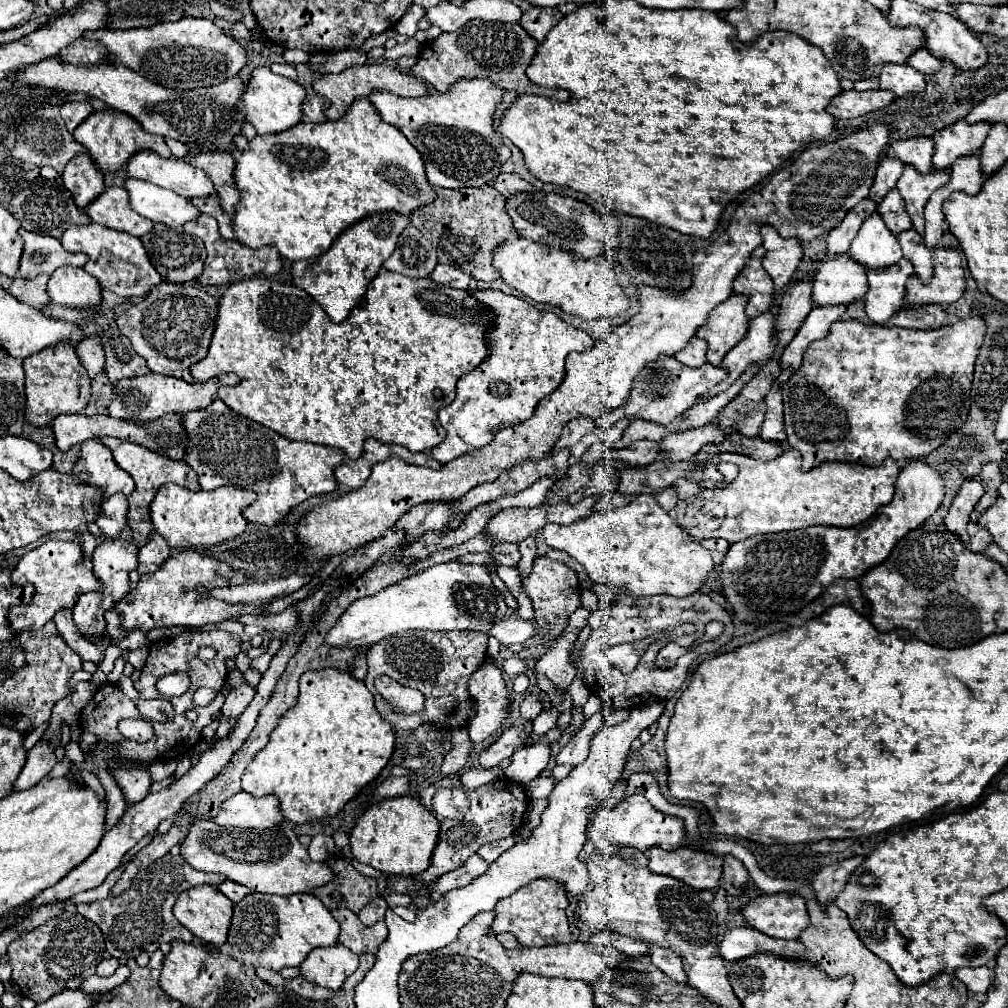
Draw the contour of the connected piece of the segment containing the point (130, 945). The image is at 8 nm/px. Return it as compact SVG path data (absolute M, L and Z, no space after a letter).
M165 854L159 862L147 866L147 870L141 870L135 876L135 882L131 884L131 890L121 894L119 898L107 898L91 904L77 904L77 912L85 918L93 920L101 932L105 934L107 952L115 958L137 958L149 944L161 944L161 942L193 942L193 934L185 930L177 918L173 916L171 908L177 900L177 896L193 886L199 884L211 884L219 886L225 878L221 874L207 874L191 868L181 854Z

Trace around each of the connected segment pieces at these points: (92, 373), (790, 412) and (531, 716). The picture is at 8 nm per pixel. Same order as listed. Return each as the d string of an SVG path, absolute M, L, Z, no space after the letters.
M97 334L87 336L77 346L77 356L79 356L79 362L83 362L83 366L87 368L89 378L95 378L105 366L105 354L103 354L103 348L99 344L99 336Z
M967 318L959 320L951 326L943 326L939 330L903 330L903 328L887 328L887 326L875 326L875 324L861 324L857 320L847 322L835 322L827 334L827 338L813 342L807 348L807 358L799 370L799 374L793 374L789 382L783 386L783 404L785 404L785 432L791 448L797 448L803 456L801 470L813 470L815 466L823 462L861 462L865 466L879 466L885 458L893 460L917 460L931 454L935 448L939 448L955 430L963 426L969 412L969 390L973 380L973 364L979 352L979 346L983 344L985 330L981 318Z
M525 694L525 700L521 702L521 718L531 722L531 720L535 720L539 716L541 710L543 710L541 700L535 694Z

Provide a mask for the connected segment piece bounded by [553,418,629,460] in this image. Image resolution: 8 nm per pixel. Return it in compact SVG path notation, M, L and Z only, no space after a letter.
M575 418L575 420L567 422L567 426L563 428L553 450L567 448L571 452L571 458L579 460L583 456L583 450L587 450L591 444L605 442L605 438L607 438L607 444L619 440L623 430L627 428L627 424L629 422L619 422L611 430L601 430L601 428L595 428L593 420L589 420L589 418Z

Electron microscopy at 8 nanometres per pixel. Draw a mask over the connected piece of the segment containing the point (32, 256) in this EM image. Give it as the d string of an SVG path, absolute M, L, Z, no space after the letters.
M19 230L25 240L25 250L21 258L19 276L21 278L35 278L39 274L53 274L61 266L85 266L85 254L71 254L61 246L59 238L43 236L37 232Z

